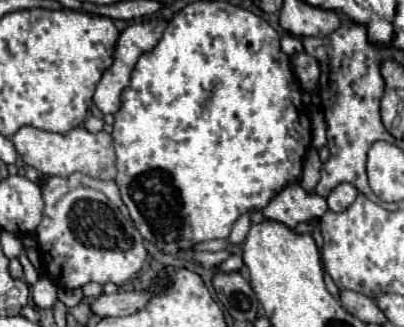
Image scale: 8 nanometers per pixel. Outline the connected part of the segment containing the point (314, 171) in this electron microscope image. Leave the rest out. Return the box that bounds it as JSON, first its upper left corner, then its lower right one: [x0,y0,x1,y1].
[302,147,322,191]

